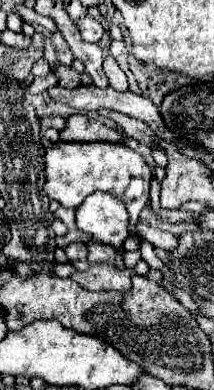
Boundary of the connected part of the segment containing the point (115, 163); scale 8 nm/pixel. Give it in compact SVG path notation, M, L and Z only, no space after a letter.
M59 141L51 149L47 149L45 173L47 173L45 193L49 195L49 199L59 201L63 207L77 209L85 201L85 197L89 197L93 191L107 191L113 197L121 199L130 215L129 237L135 237L141 241L141 247L139 247L141 257L149 263L151 269L159 267L163 275L173 281L172 273L157 257L155 247L145 239L141 239L139 235L135 235L139 213L149 203L149 181L153 177L149 165L143 161L139 153L125 147L123 143L61 143Z

